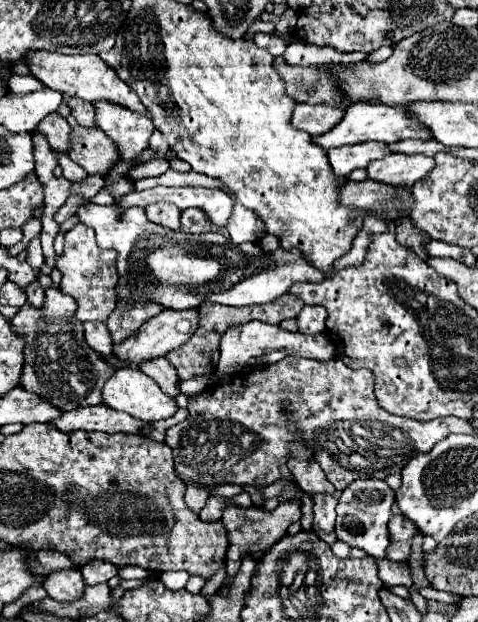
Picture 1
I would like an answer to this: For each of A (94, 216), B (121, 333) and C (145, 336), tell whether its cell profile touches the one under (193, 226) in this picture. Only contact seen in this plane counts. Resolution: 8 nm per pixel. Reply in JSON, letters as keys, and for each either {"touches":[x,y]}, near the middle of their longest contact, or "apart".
{"A":{"touches":[195,233]},"B":"apart","C":"apart"}

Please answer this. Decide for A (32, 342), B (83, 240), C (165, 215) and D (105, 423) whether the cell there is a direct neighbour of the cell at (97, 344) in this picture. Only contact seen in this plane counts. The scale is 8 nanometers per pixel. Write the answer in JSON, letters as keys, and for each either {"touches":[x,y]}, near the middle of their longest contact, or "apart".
{"A":{"touches":[87,344]},"B":{"touches":[95,320]},"C":"apart","D":"apart"}

